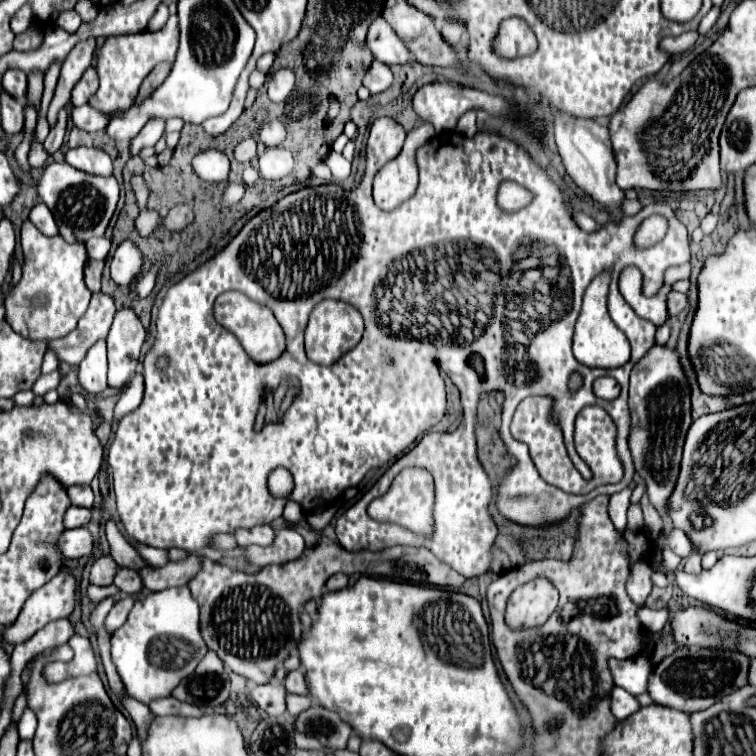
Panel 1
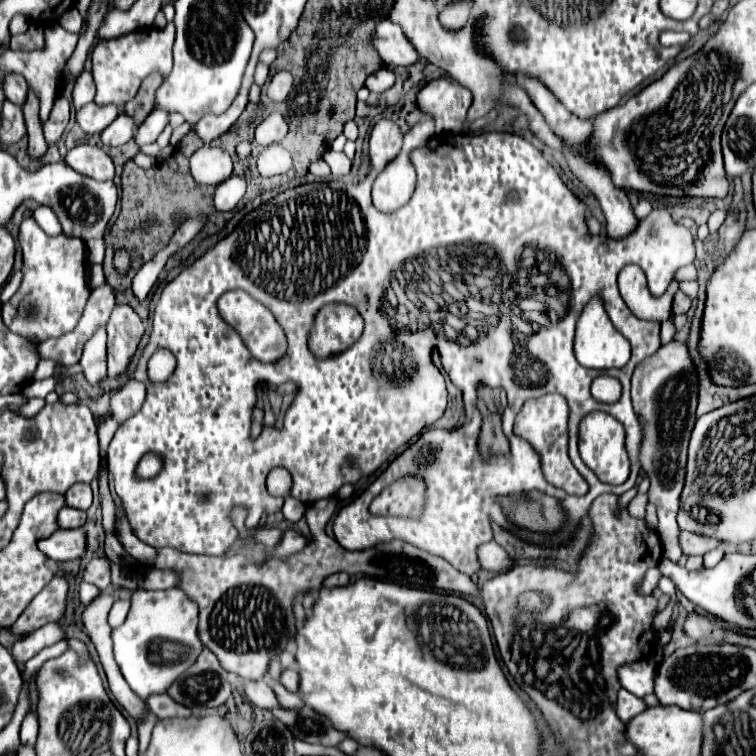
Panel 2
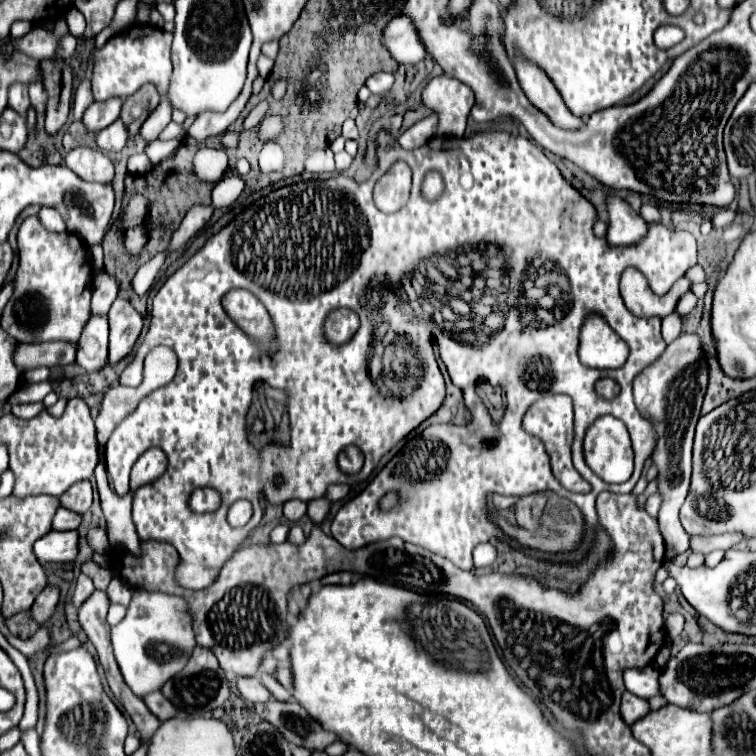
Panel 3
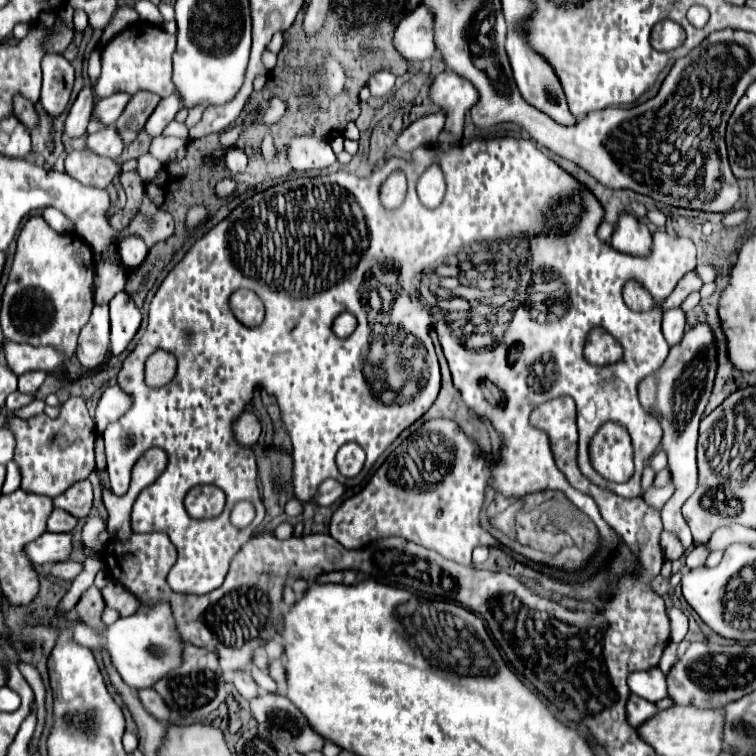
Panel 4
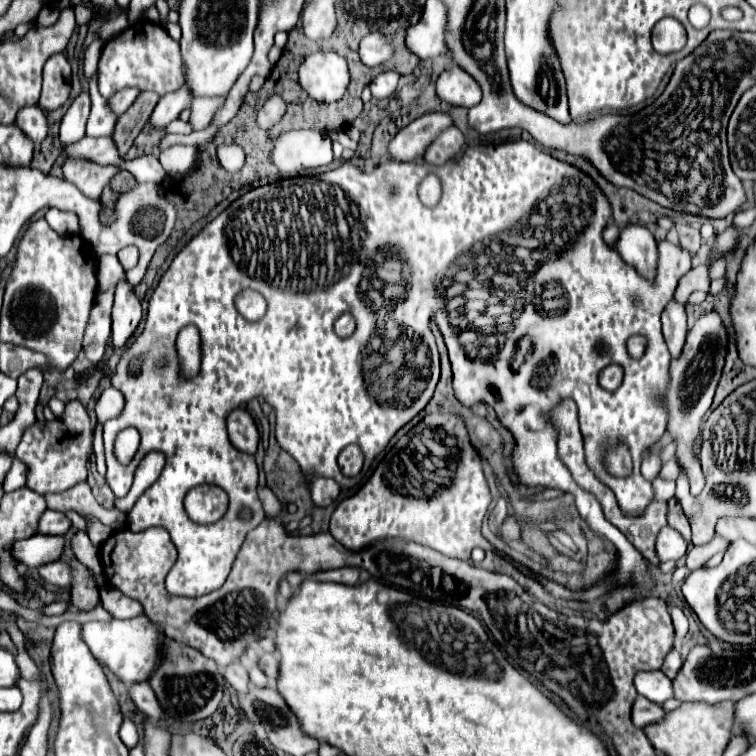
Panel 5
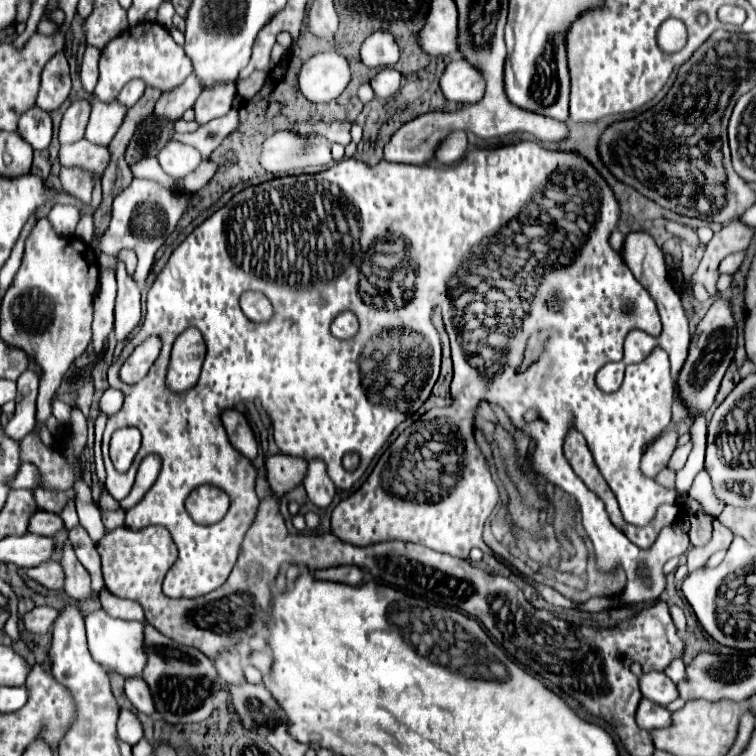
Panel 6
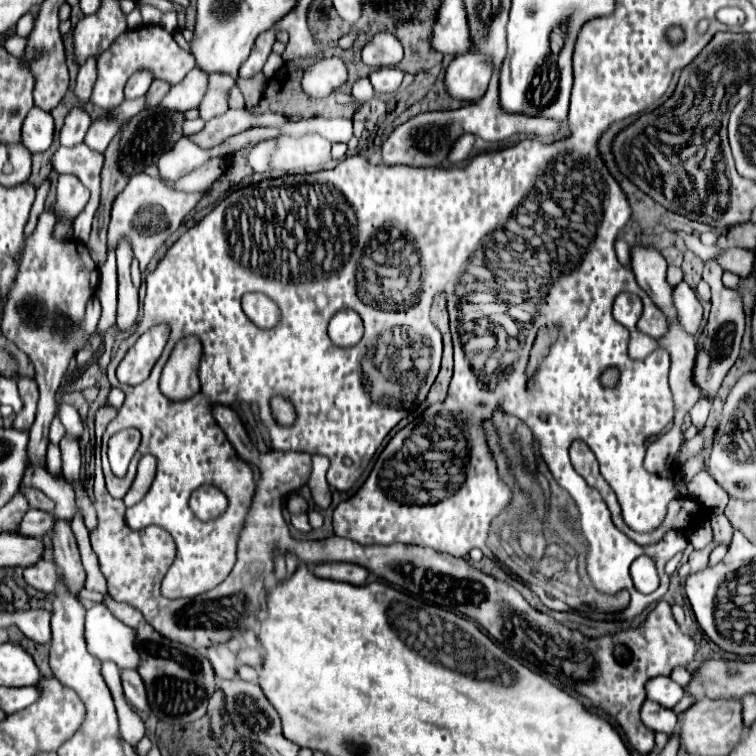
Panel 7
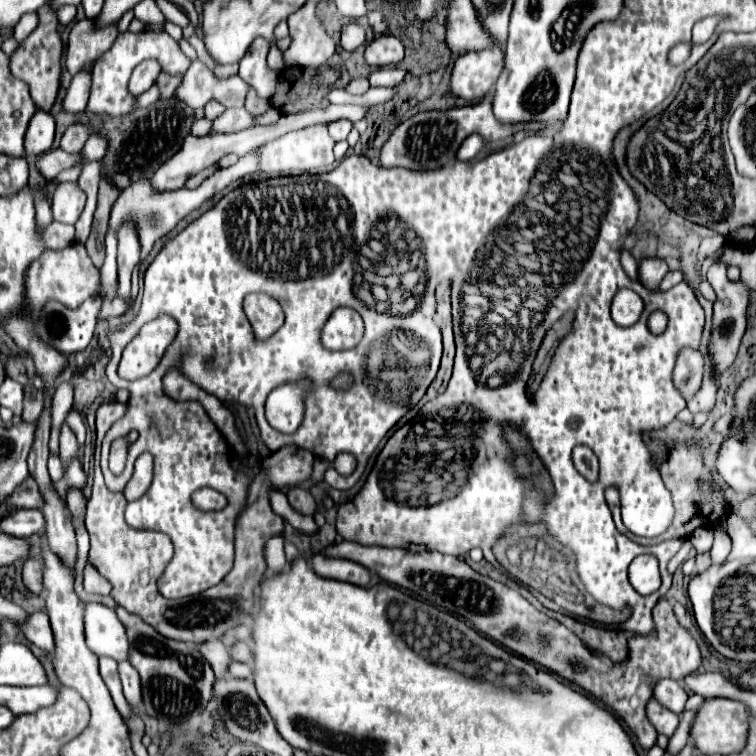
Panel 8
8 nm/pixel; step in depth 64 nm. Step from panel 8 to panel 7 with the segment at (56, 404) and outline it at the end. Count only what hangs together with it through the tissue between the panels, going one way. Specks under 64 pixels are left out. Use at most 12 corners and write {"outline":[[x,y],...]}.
{"outline":[[58,415],[53,418],[49,428],[49,440],[59,444],[66,434]]}

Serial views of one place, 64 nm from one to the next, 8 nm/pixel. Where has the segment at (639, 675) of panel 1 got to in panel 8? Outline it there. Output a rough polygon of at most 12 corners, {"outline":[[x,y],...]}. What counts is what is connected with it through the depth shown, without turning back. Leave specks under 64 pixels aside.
{"outline":[[660,680],[652,690],[668,710],[680,714],[688,694],[676,680]]}

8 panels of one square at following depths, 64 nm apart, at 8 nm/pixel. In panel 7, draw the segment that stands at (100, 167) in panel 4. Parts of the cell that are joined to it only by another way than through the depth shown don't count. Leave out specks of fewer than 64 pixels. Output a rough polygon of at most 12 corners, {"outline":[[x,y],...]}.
{"outline":[[74,174],[58,176],[58,212],[76,218],[88,188]]}

